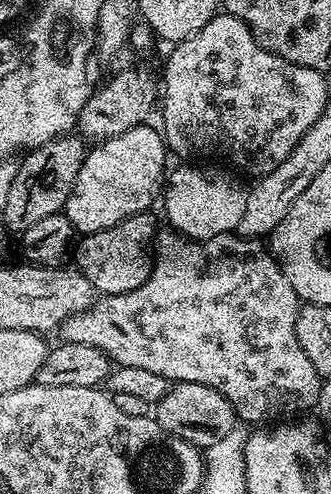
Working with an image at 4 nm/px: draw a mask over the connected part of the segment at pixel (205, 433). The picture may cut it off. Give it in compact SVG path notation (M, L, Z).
M175 382L168 387L167 393L153 405L153 419L159 423L161 430L171 438L176 436L183 444L192 444L200 450L211 448L225 434L237 426L235 407L223 394L217 394L209 386L197 382Z

